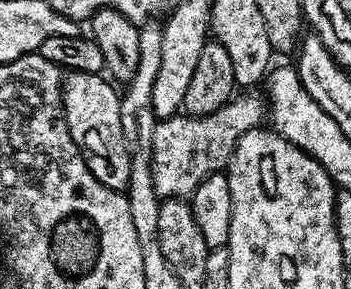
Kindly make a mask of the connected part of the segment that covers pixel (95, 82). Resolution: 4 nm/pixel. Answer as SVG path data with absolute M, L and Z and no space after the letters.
M71 71L62 82L64 119L74 144L83 152L90 172L94 172L96 179L106 184L106 188L124 192L130 180L130 156L122 132L120 94L115 88L104 74Z

